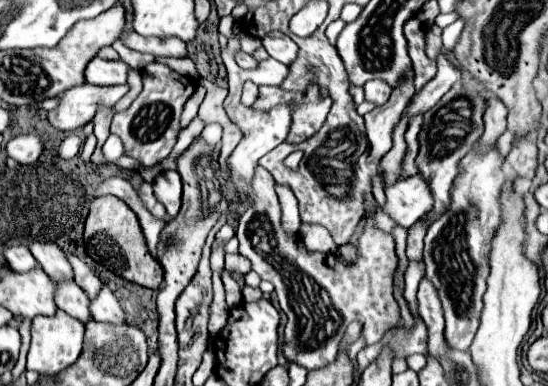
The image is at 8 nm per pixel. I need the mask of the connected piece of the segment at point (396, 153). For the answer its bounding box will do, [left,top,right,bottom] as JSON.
[380,117,408,185]

